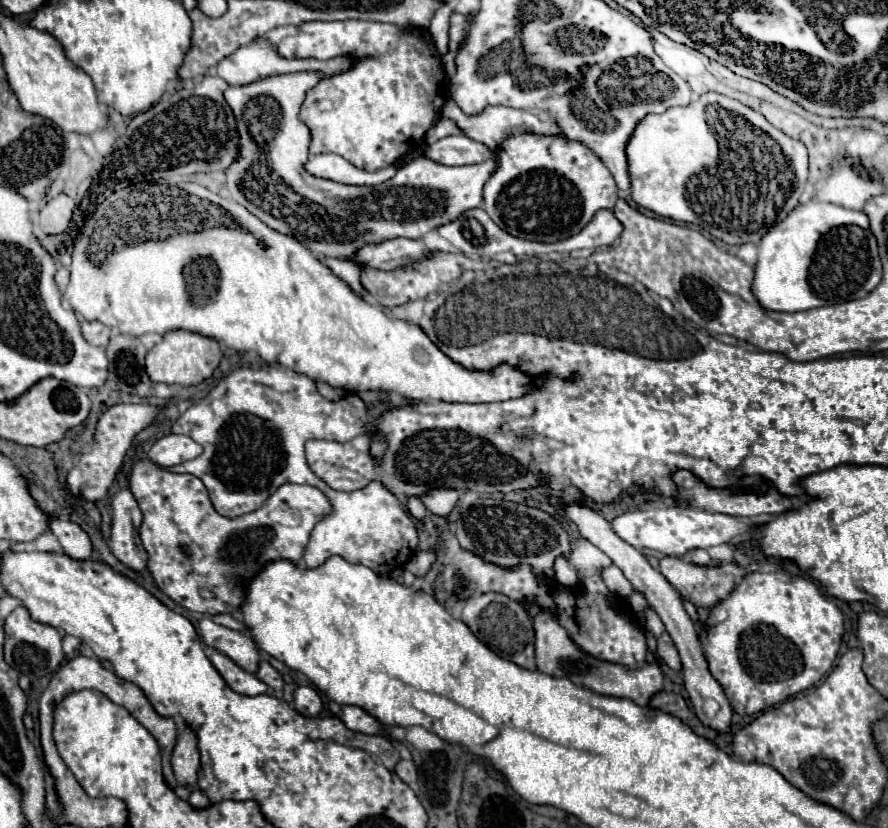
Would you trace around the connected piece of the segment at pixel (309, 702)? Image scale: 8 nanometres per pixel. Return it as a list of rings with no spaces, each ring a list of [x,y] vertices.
[[[298,687],[294,691],[294,707],[296,711],[300,711],[302,715],[308,715],[308,717],[314,717],[320,713],[322,709],[322,699],[320,695],[316,693],[316,689],[312,687]]]

